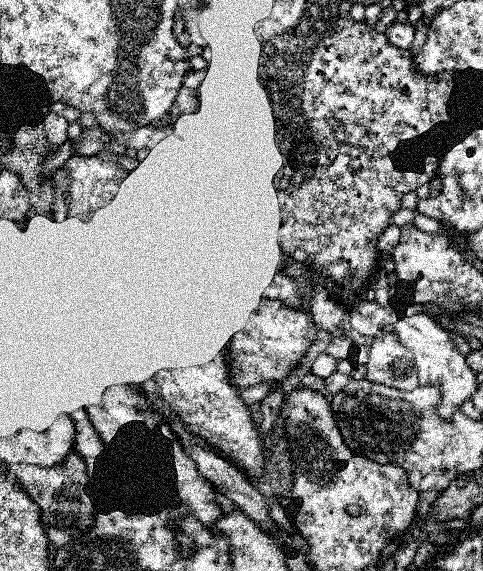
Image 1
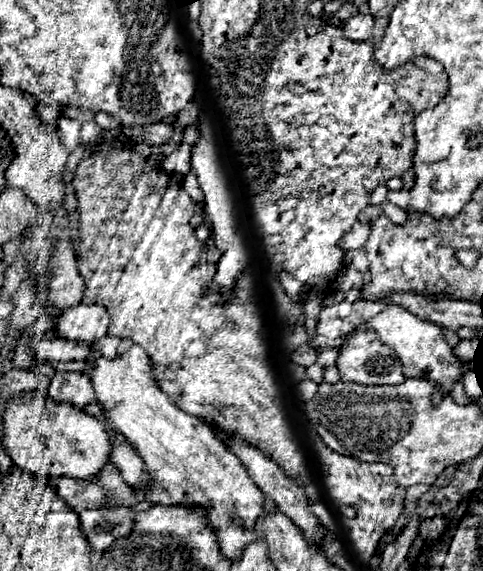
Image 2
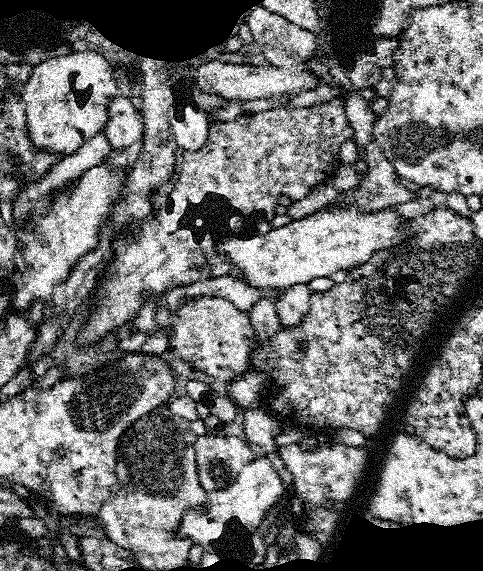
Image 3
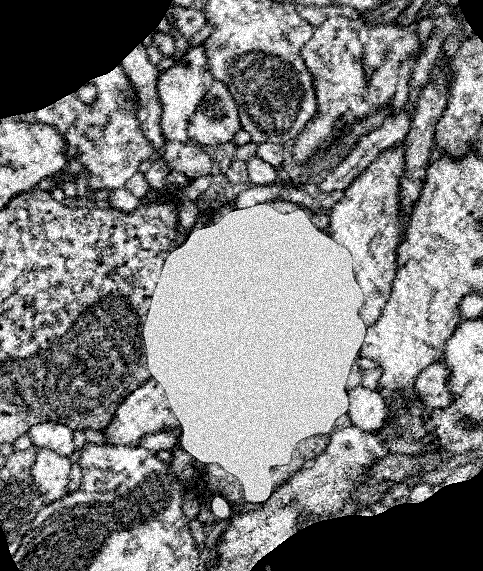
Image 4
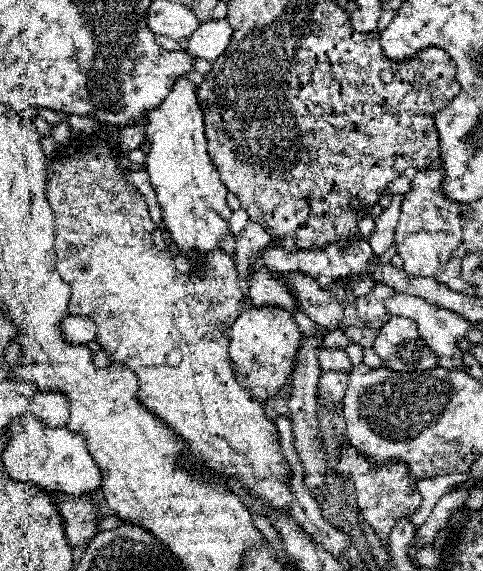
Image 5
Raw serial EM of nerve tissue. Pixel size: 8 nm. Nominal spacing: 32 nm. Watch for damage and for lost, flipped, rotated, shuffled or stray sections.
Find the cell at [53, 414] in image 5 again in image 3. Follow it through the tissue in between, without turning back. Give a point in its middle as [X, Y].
[124, 127]

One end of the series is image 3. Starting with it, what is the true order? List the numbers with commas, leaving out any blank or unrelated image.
3, 1, 2, 4, 5

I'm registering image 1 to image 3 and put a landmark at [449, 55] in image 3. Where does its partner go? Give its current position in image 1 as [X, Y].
[49, 49]

